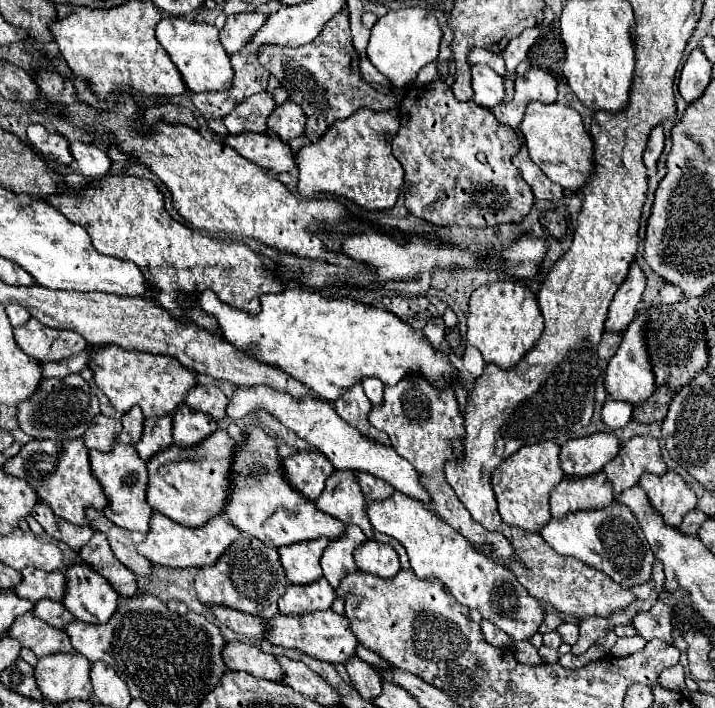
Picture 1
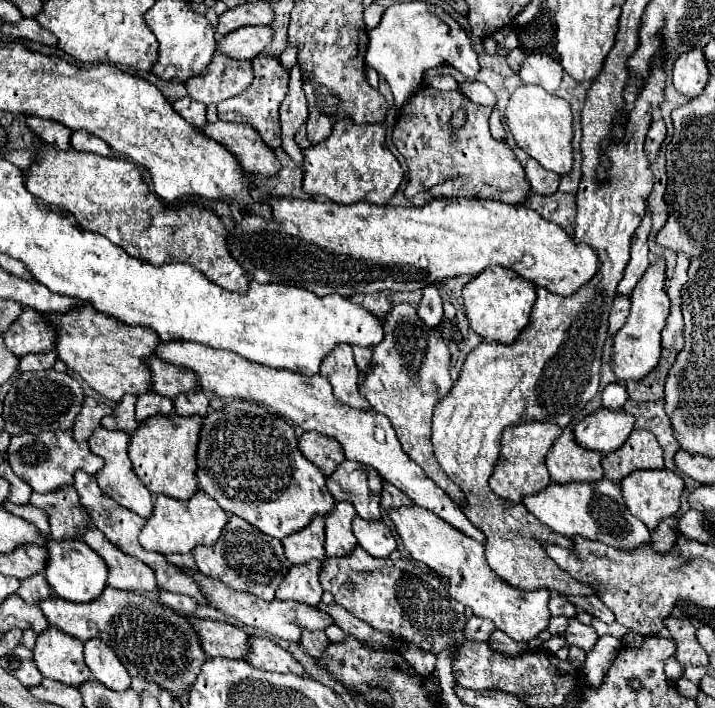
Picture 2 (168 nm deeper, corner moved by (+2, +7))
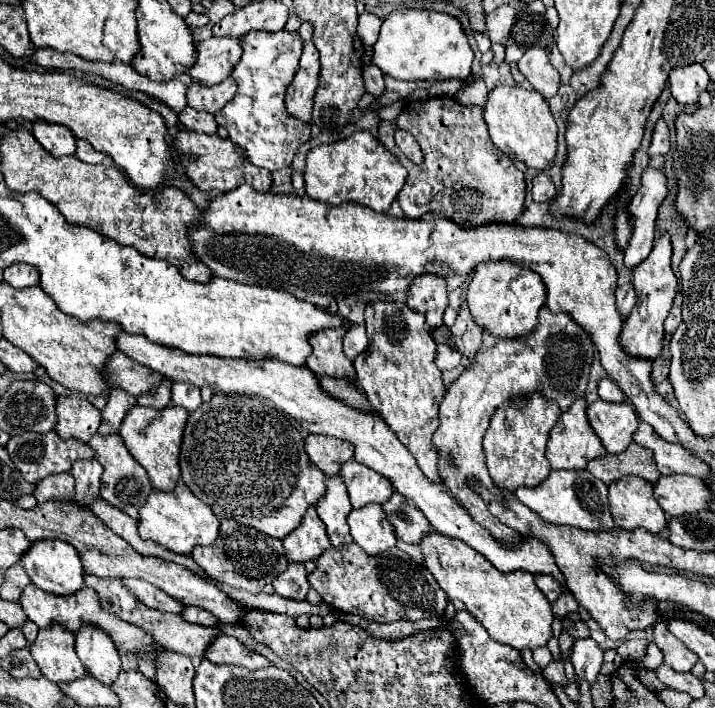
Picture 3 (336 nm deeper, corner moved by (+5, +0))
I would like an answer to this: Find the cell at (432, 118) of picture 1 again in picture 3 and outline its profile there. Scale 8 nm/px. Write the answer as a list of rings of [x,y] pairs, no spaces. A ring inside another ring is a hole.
[[[434,97],[424,101],[410,101],[402,113],[396,117],[396,121],[380,121],[378,125],[378,141],[384,143],[408,169],[408,181],[404,189],[398,195],[398,203],[406,217],[422,217],[422,213],[444,213],[450,221],[456,221],[464,227],[476,227],[476,225],[490,225],[490,223],[514,223],[522,211],[524,211],[524,197],[526,197],[526,183],[524,173],[516,169],[514,161],[506,155],[502,155],[490,141],[482,109],[480,107],[466,107],[450,97]],[[404,129],[414,135],[414,139],[420,143],[420,149],[424,153],[424,165],[414,165],[406,155],[396,147],[394,143],[394,131]]]

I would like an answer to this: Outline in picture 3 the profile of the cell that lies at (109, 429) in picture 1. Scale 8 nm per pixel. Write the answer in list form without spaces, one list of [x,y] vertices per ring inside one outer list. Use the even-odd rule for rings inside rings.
[[[56,397],[56,433],[64,439],[88,441],[100,425],[100,411],[84,397]]]

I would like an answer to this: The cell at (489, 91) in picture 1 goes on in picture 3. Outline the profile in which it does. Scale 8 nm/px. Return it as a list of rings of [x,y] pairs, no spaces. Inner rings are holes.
[[[396,9],[382,23],[372,63],[386,75],[402,81],[444,81],[454,77],[466,81],[472,59],[474,53],[468,45],[468,37],[456,17],[426,9]]]

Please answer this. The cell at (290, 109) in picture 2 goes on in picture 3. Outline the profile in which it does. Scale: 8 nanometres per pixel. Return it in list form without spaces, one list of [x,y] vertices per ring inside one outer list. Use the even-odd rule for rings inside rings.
[[[306,43],[300,57],[298,71],[286,93],[286,107],[290,115],[300,117],[302,121],[310,121],[318,77],[320,77],[318,49],[314,47],[314,43]]]

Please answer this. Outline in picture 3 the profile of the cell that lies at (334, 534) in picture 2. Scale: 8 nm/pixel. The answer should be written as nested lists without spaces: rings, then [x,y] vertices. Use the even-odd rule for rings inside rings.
[[[340,475],[328,477],[326,479],[326,493],[316,503],[316,511],[318,511],[320,519],[326,523],[332,547],[342,547],[342,545],[352,543],[348,523],[346,523],[350,509],[352,509],[352,505],[350,505],[350,497],[348,497],[348,489],[344,485],[344,479]]]

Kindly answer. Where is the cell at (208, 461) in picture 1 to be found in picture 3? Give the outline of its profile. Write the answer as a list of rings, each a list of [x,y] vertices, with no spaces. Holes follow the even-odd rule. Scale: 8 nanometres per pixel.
[[[134,405],[122,425],[120,425],[120,437],[124,439],[124,445],[136,457],[136,461],[148,471],[148,477],[154,485],[154,489],[172,491],[180,479],[180,467],[178,467],[178,453],[182,443],[182,429],[188,421],[188,411],[180,409],[176,405],[170,405],[170,409],[152,409]]]

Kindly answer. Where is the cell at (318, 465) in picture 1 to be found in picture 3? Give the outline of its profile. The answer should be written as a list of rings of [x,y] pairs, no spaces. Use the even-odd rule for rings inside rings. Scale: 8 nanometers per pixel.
[[[308,435],[306,453],[310,461],[320,471],[324,471],[324,475],[338,475],[340,467],[354,457],[354,447],[350,447],[342,439],[334,439],[328,435]]]

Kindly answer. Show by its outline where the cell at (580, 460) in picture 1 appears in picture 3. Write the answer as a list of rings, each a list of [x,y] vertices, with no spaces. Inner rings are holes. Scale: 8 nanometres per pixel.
[[[598,399],[588,407],[588,421],[608,453],[622,453],[632,443],[632,435],[638,429],[638,417],[630,403]]]

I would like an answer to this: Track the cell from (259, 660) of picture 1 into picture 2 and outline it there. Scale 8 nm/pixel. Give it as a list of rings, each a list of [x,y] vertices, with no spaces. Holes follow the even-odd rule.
[[[191,618],[191,620],[195,622],[193,626],[201,638],[201,646],[207,656],[243,660],[245,652],[251,650],[249,644],[251,636],[245,630],[227,622],[199,620],[199,618]]]

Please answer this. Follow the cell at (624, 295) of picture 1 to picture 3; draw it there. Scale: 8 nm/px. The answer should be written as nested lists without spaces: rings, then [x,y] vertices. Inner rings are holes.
[[[648,165],[642,173],[640,189],[628,205],[628,213],[632,219],[632,237],[624,253],[626,267],[632,269],[650,255],[656,237],[654,221],[666,197],[668,197],[668,181],[664,171]]]

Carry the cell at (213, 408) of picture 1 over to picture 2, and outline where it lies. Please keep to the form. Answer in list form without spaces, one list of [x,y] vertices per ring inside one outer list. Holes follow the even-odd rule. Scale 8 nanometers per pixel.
[[[151,358],[147,364],[153,372],[153,390],[161,396],[177,398],[179,394],[201,388],[199,382],[195,382],[195,374],[191,374],[191,370],[183,370],[183,366],[171,366],[159,358]]]

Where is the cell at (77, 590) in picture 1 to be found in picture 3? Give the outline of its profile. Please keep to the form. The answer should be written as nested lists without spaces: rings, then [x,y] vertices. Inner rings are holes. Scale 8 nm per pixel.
[[[34,541],[22,557],[22,567],[36,587],[52,595],[76,593],[84,585],[84,569],[80,555],[76,553],[76,549],[72,549],[72,545],[64,541]]]

